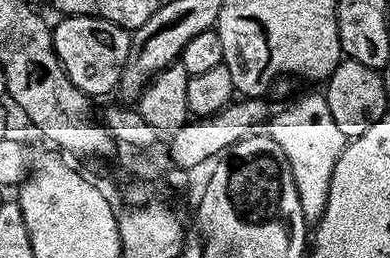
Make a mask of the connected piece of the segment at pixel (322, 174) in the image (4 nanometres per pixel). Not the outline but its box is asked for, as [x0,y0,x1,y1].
[267,92,347,222]

